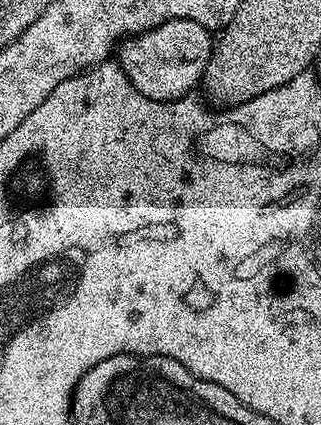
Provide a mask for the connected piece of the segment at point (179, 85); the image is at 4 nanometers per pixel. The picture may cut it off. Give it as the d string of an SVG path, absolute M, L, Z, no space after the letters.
M174 19L168 23L163 23L159 27L154 27L152 31L145 31L142 35L136 35L124 42L117 51L117 62L129 77L129 81L145 97L150 99L162 99L170 101L172 99L182 99L190 96L194 87L200 86L203 70L207 67L207 62L213 50L213 35L208 28L197 25L197 21L188 19Z

